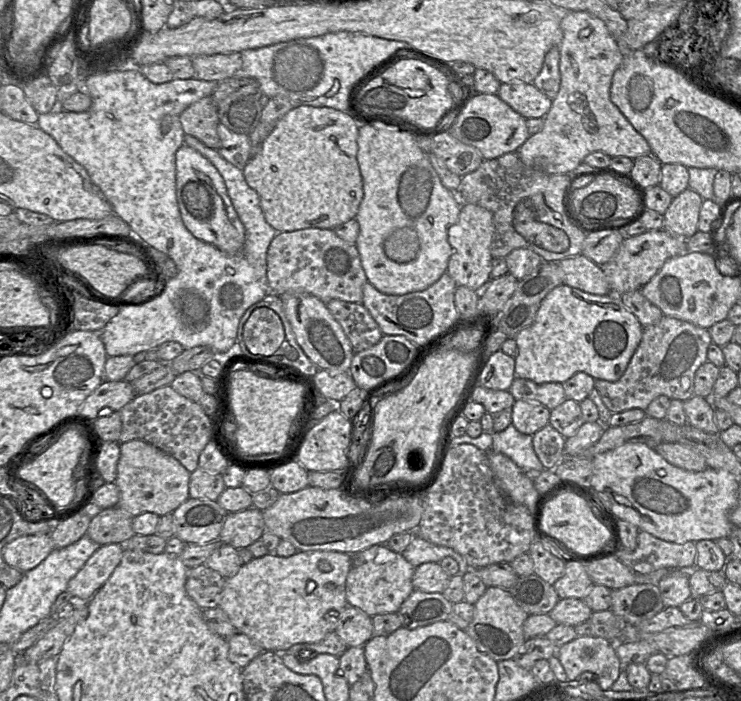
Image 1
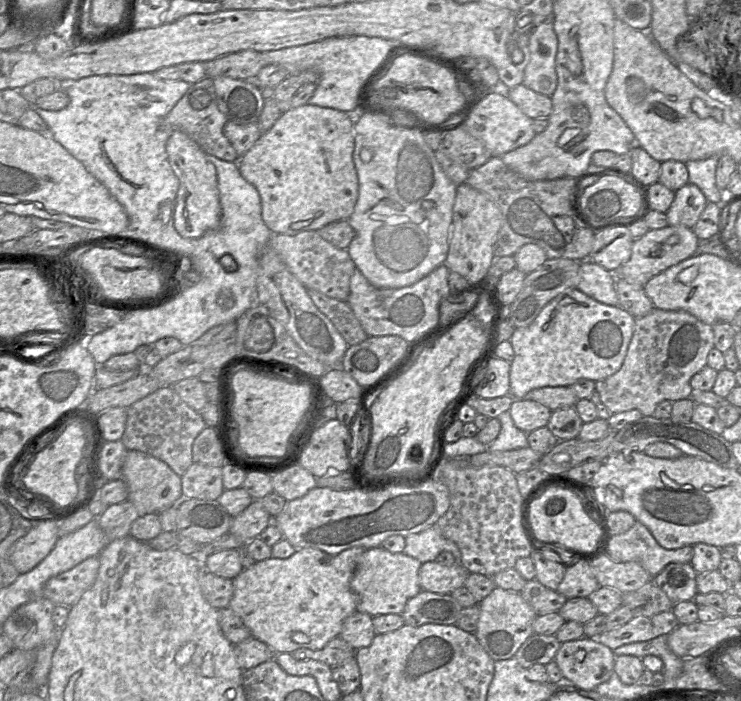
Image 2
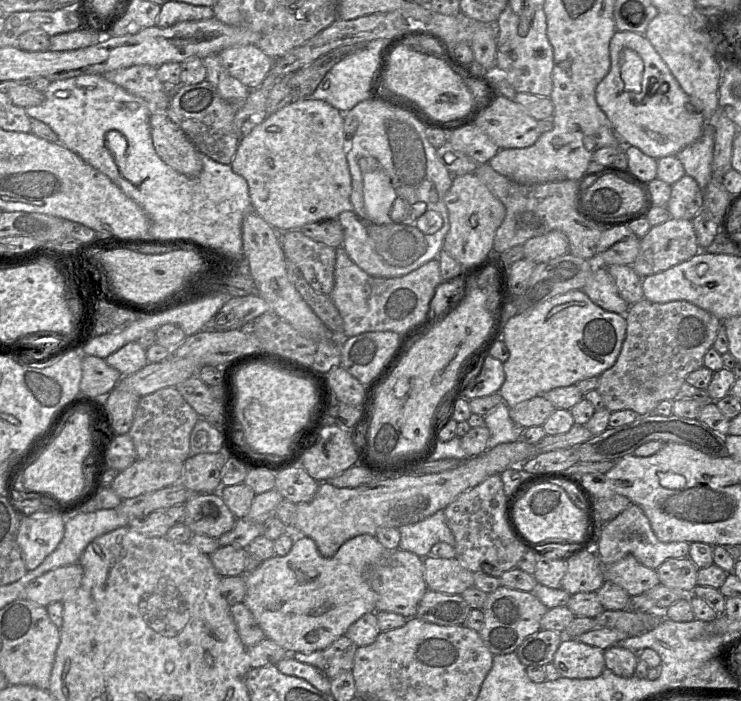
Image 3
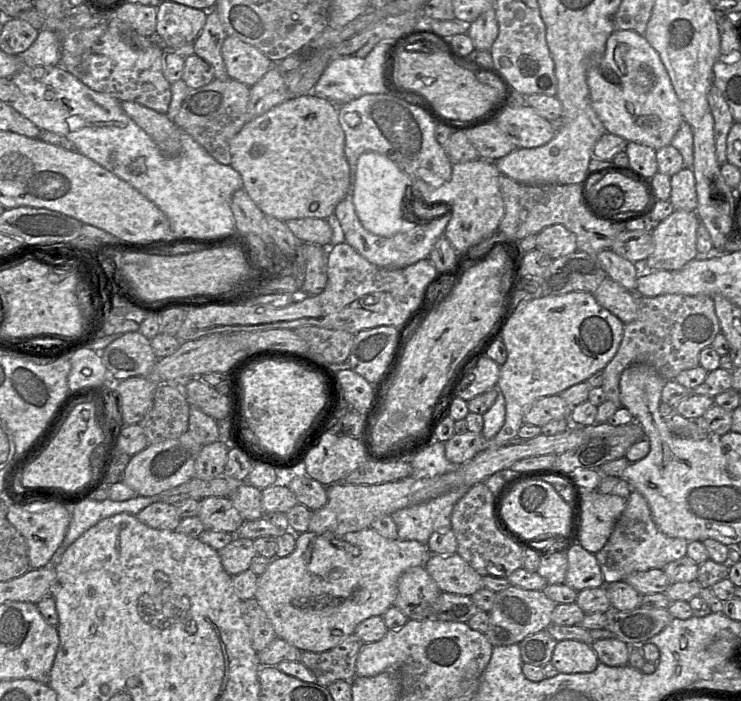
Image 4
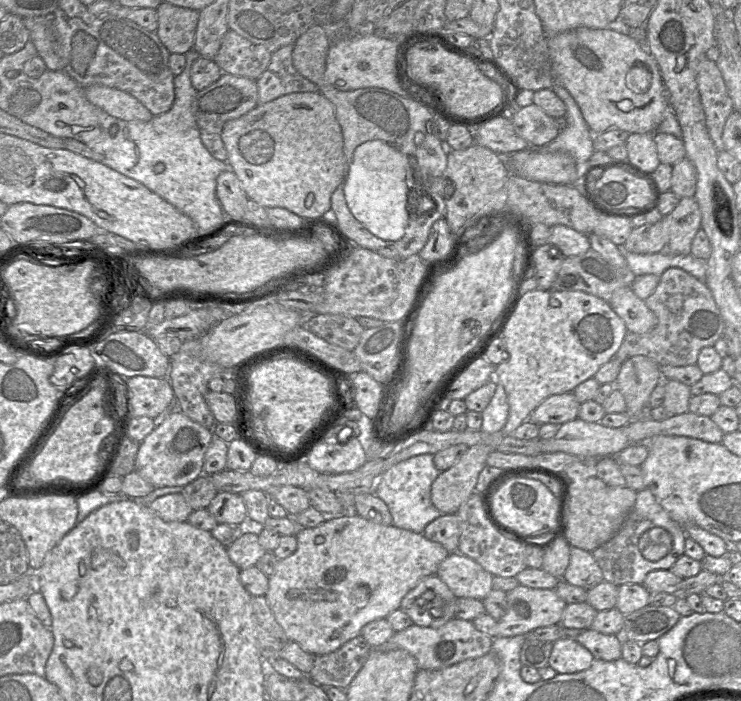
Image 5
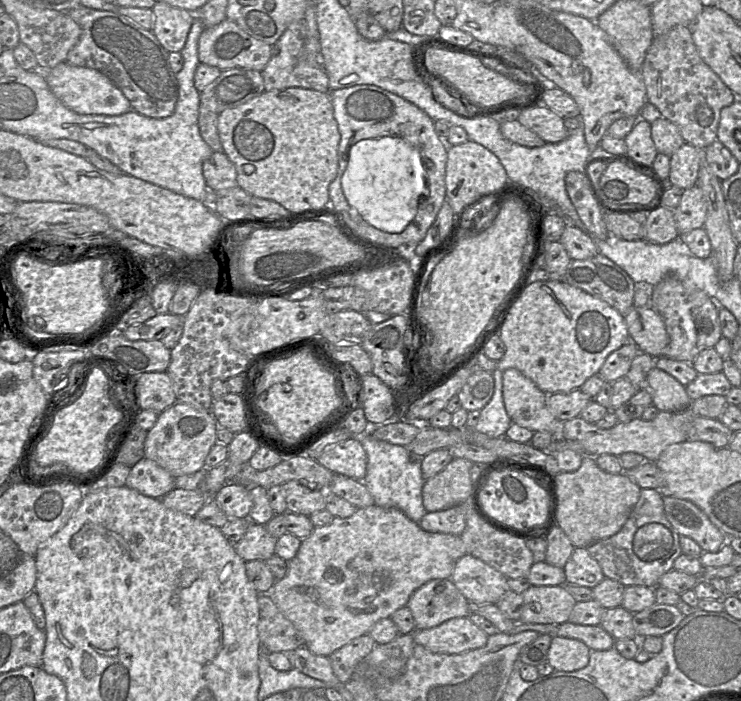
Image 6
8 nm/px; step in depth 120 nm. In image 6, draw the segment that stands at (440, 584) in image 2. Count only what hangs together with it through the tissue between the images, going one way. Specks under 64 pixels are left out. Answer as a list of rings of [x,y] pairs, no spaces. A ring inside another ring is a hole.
[[[470,554],[458,559],[450,580],[470,603],[496,604],[510,590],[506,576]]]

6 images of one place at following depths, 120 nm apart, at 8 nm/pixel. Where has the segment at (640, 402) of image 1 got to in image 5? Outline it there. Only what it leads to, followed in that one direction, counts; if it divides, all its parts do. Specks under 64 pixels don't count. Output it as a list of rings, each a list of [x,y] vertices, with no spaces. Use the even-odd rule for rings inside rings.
[[[668,268],[645,303],[656,315],[658,323],[648,333],[627,332],[613,356],[620,363],[643,355],[653,359],[660,367],[696,365],[700,351],[705,347],[714,347],[716,341],[723,337],[725,323],[710,289],[705,281],[680,268]]]

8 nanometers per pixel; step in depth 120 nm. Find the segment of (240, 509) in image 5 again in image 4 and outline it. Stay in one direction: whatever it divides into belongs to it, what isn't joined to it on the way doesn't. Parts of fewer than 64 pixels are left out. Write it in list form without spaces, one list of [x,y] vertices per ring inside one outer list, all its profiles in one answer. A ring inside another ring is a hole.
[[[210,496],[200,501],[199,519],[206,530],[235,533],[244,519],[230,497]]]

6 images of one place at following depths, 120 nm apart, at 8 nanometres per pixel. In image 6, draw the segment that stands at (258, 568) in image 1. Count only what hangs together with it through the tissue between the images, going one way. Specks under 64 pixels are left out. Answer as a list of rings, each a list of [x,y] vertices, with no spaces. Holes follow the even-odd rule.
[[[377,505],[359,508],[348,518],[334,518],[332,523],[315,527],[294,558],[287,562],[284,578],[277,580],[270,595],[304,639],[304,646],[314,655],[328,657],[354,639],[367,635],[381,619],[406,607],[411,595],[430,580],[450,579],[455,563],[467,554],[460,536],[423,530],[397,508]]]

